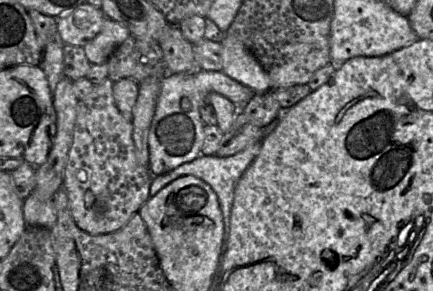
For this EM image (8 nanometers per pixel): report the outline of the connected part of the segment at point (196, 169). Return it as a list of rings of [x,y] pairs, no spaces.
[[[275,118],[269,125],[263,128],[262,137],[257,142],[249,145],[244,150],[232,156],[218,157],[216,155],[205,156],[201,154],[193,161],[184,163],[166,174],[154,176],[152,178],[152,182],[150,185],[149,195],[150,196],[156,195],[156,193],[159,192],[162,188],[164,188],[169,183],[182,176],[192,175],[205,181],[208,185],[210,185],[210,187],[216,193],[219,200],[220,208],[222,211],[223,224],[224,224],[223,241],[225,248],[225,245],[229,238],[231,209],[234,201],[236,185],[241,176],[243,175],[243,173],[246,171],[246,169],[250,166],[252,161],[259,154],[261,149],[260,145],[266,134],[271,133],[274,130],[274,128],[278,125],[278,123],[279,119]]]

